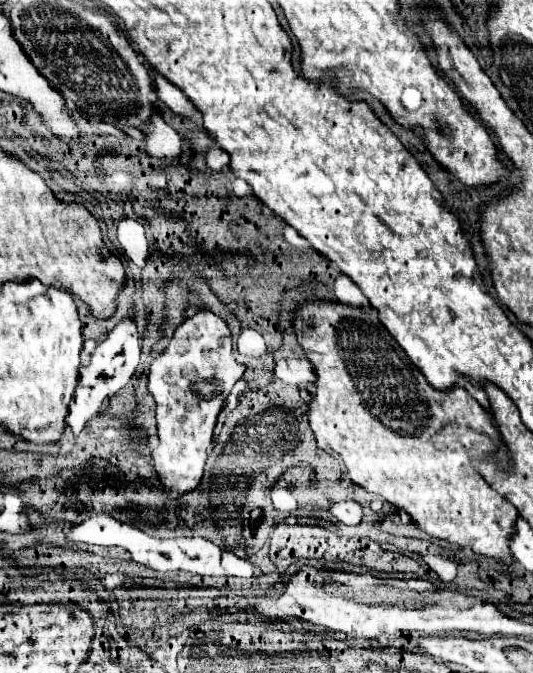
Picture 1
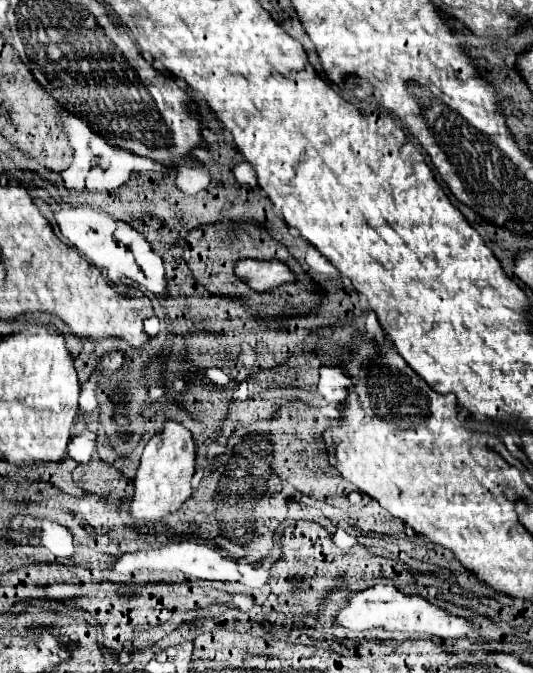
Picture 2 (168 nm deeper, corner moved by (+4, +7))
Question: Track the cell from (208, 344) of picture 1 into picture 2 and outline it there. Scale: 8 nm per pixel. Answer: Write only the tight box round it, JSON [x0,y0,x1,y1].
[130,418,196,526]

